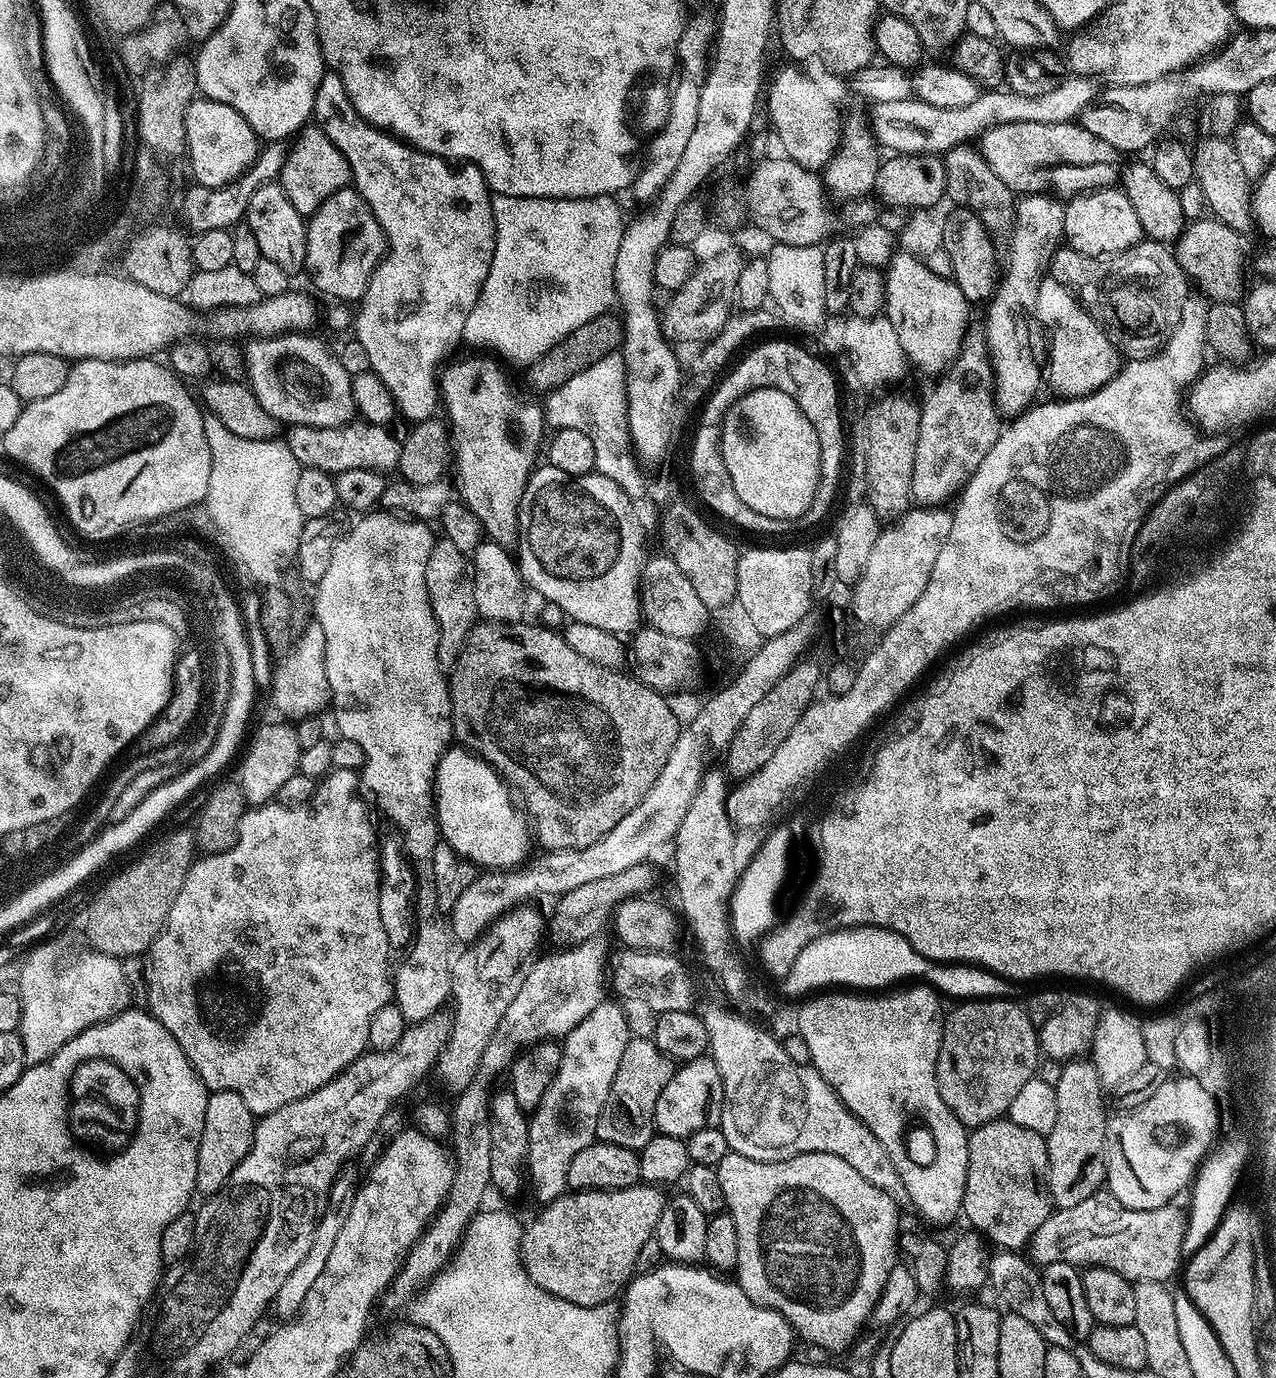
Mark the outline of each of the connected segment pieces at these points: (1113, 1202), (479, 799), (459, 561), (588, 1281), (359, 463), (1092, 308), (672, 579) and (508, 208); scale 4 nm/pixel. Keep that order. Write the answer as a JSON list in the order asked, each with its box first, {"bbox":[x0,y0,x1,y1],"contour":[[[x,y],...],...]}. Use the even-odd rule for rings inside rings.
[{"bbox":[1026,1190,1185,1282],"contour":[[[1101,1190],[1086,1198],[1086,1202],[1078,1202],[1078,1206],[1056,1208],[1034,1230],[1026,1248],[1040,1266],[1066,1262],[1081,1270],[1109,1268],[1133,1282],[1168,1282],[1182,1268],[1180,1251],[1185,1227],[1185,1213],[1172,1204],[1154,1210],[1132,1210],[1122,1206],[1111,1192]]]},{"bbox":[436,746,530,870],"contour":[[[452,746],[444,753],[436,767],[436,820],[440,824],[443,843],[449,844],[461,861],[481,864],[484,870],[510,870],[525,861],[530,828],[523,819],[516,820],[508,795],[510,792],[504,781],[475,752],[463,746]],[[500,824],[512,824],[513,829],[500,828]],[[491,840],[508,840],[509,848],[488,844]]]},{"bbox":[426,538,478,674],"contour":[[[443,538],[437,539],[436,545],[430,550],[430,562],[426,564],[426,580],[427,580],[427,590],[430,594],[430,602],[432,609],[434,610],[436,621],[440,629],[438,630],[438,666],[445,674],[451,673],[452,669],[456,667],[458,658],[462,654],[462,646],[466,642],[468,637],[468,631],[473,628],[473,626],[478,623],[478,617],[476,615],[476,607],[474,606],[474,578],[472,577],[472,562],[469,553],[458,550],[458,546],[454,546],[454,542],[445,540]]]},{"bbox":[520,1182,666,1306],"contour":[[[649,1182],[610,1189],[608,1192],[565,1191],[556,1200],[545,1203],[541,1212],[526,1224],[524,1237],[520,1240],[524,1269],[534,1283],[542,1286],[542,1290],[566,1302],[574,1302],[574,1306],[598,1306],[615,1301],[633,1279],[642,1242],[653,1239],[658,1218],[666,1203],[666,1196],[660,1191],[656,1184]]]},{"bbox":[286,422,401,474],"contour":[[[367,422],[322,426],[321,428],[293,424],[287,429],[286,443],[290,454],[294,454],[301,468],[317,468],[333,474],[346,470],[374,470],[388,474],[399,466],[401,446],[401,441],[397,438],[395,440],[388,431],[389,429],[383,424]]]},{"bbox":[1051,239,1190,360],"contour":[[[1141,239],[1125,252],[1112,256],[1087,256],[1061,246],[1054,253],[1051,279],[1071,290],[1112,339],[1121,357],[1144,360],[1160,351],[1182,318],[1182,305],[1190,295],[1190,281],[1169,245]]]},{"bbox":[641,554,710,640],"contour":[[[667,554],[645,559],[644,575],[641,589],[642,616],[662,634],[674,634],[674,638],[696,640],[707,628],[710,628],[710,610],[702,606],[702,598],[694,586],[690,586],[690,578],[678,570],[678,566]]]},{"bbox":[463,195,622,366],"contour":[[[611,195],[587,196],[577,200],[559,200],[558,198],[522,198],[521,196],[492,197],[492,213],[496,223],[496,245],[494,246],[494,258],[490,262],[490,274],[486,274],[486,282],[482,286],[482,294],[478,294],[478,302],[474,302],[474,310],[470,310],[470,318],[466,318],[466,330],[463,343],[472,348],[485,348],[485,353],[497,352],[501,361],[509,360],[512,364],[529,366],[536,359],[542,358],[547,351],[578,326],[583,326],[591,319],[596,319],[606,312],[604,306],[604,284],[606,288],[606,260],[604,264],[604,244],[615,246],[620,242],[622,220],[620,224],[620,208],[615,204]]]}]

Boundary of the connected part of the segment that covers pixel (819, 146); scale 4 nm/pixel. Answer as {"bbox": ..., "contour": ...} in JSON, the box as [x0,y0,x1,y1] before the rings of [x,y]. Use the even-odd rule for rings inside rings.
{"bbox":[766,68,842,173],"contour":[[[784,68],[777,74],[769,90],[767,87],[766,99],[771,127],[784,147],[783,155],[815,173],[827,168],[842,143],[842,123],[835,102],[824,93],[823,86],[796,68]]]}

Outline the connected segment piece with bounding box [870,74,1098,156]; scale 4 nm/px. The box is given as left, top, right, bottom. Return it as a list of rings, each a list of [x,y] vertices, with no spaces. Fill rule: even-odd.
[[[1068,74],[1042,94],[1022,94],[1011,90],[984,90],[970,102],[970,106],[939,108],[915,98],[898,102],[872,104],[870,131],[885,149],[896,154],[943,154],[954,146],[977,139],[989,128],[997,128],[1010,122],[1042,122],[1043,124],[1066,124],[1075,121],[1080,111],[1096,97],[1098,88],[1087,76]]]

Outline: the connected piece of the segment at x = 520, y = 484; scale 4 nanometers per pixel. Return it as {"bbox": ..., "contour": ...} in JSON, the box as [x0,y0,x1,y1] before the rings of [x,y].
{"bbox":[438,357,545,550],"contour":[[[481,357],[474,360],[460,360],[457,364],[449,363],[439,377],[438,387],[443,407],[444,404],[448,407],[449,417],[447,416],[447,419],[456,432],[460,431],[460,438],[458,434],[459,497],[462,499],[462,503],[478,518],[483,535],[491,543],[512,550],[519,545],[521,537],[520,503],[522,494],[528,485],[529,476],[532,475],[538,464],[536,451],[539,448],[541,451],[542,441],[545,439],[545,409],[539,403],[538,405],[527,404],[526,401],[519,400],[512,393],[512,388],[508,385],[503,370],[499,368],[501,365],[490,361],[493,359]]]}

